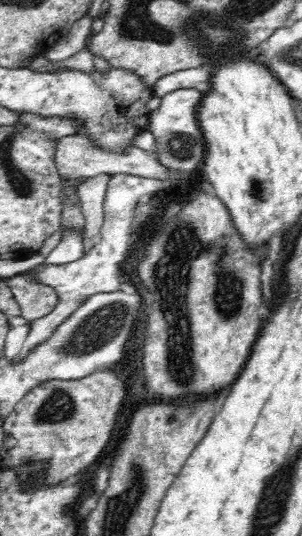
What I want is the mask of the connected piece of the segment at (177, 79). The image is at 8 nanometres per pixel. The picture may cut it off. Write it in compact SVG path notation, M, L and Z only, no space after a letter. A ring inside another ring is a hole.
M202 65L196 69L186 69L186 71L178 71L178 73L170 73L162 79L156 81L156 85L152 87L152 97L164 97L170 91L176 89L198 89L200 93L208 91L208 79L210 79L210 65Z

